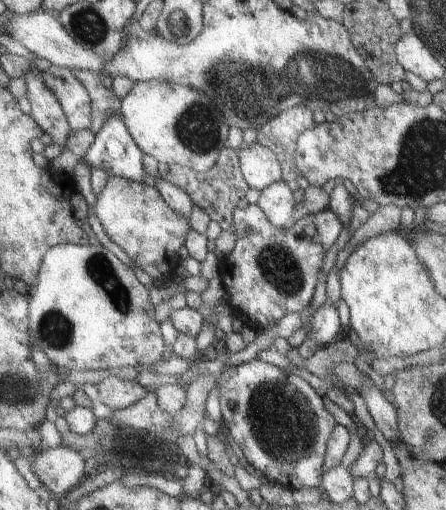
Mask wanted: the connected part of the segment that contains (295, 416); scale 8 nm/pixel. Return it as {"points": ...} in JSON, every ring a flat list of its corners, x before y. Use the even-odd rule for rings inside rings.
{"points":[[258,359,242,363,237,367,227,367,217,377,220,386,220,408,226,427,242,448,246,462,272,484,298,490,300,488,318,488,323,473,325,448,338,424,328,413,322,398,301,377,287,375,280,367,264,363]]}

